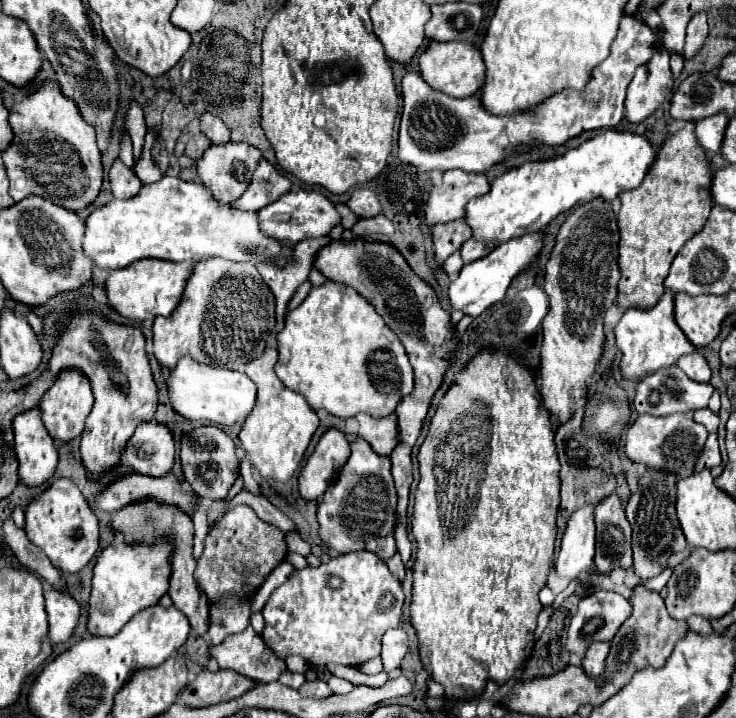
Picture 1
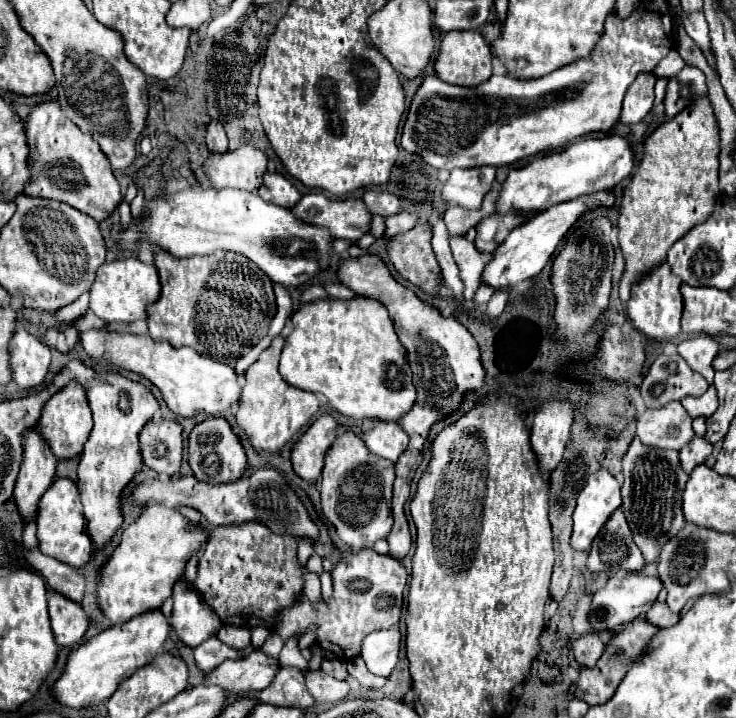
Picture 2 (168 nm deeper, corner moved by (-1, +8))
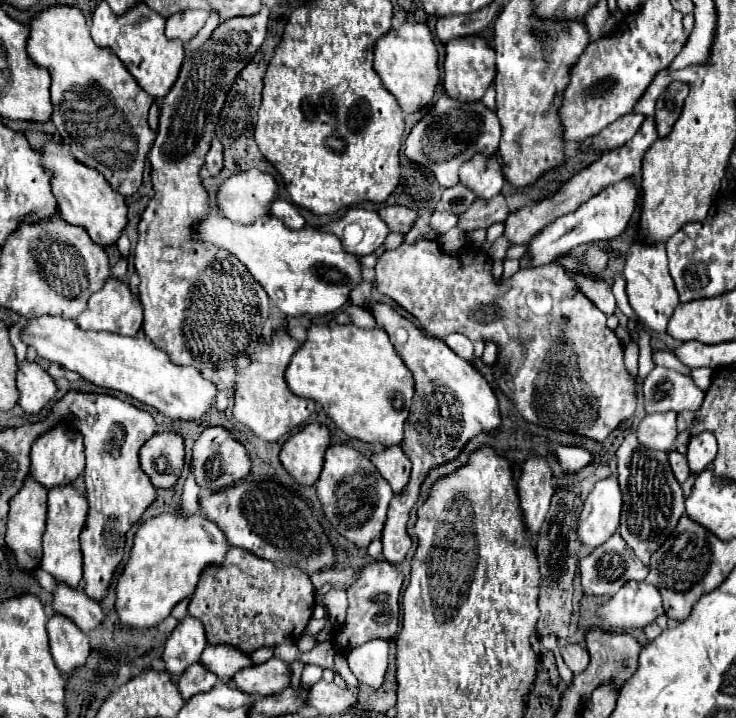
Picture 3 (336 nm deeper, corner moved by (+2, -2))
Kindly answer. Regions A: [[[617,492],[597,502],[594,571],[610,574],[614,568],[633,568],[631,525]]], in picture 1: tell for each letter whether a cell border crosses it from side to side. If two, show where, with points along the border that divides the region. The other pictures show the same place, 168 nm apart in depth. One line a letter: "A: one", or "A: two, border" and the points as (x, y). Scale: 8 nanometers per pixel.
A: one

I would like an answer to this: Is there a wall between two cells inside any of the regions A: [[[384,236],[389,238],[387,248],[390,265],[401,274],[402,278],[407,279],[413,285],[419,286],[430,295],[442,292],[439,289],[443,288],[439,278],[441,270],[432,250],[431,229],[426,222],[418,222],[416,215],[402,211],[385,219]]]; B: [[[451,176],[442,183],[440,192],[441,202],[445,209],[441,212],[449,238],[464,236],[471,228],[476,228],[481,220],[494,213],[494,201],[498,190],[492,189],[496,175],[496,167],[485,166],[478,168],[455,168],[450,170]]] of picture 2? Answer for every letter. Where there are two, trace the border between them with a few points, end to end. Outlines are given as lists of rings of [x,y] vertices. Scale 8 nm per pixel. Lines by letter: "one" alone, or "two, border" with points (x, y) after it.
A: two, border (417, 221), (410, 229), (389, 239)
B: two, border (491, 188), (483, 196), (480, 204), (473, 209), (451, 205), (445, 206)

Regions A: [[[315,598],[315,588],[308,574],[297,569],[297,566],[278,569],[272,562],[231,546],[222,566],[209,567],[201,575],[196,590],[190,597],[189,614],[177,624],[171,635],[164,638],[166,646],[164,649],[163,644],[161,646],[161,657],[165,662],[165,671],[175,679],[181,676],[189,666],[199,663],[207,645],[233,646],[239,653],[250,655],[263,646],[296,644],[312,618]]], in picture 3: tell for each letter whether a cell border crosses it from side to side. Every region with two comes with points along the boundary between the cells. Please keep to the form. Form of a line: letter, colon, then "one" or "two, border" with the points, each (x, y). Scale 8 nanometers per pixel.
A: two, border (188, 616), (194, 617), (201, 623), (207, 644)

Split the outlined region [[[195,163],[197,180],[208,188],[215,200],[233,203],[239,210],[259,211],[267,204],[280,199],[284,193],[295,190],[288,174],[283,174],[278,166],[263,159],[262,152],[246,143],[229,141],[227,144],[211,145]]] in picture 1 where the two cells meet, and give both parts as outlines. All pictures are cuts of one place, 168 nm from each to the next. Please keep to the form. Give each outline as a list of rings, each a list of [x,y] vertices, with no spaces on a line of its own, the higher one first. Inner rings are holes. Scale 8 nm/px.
[[[229,141],[227,144],[211,145],[203,154],[194,166],[195,171],[198,169],[196,178],[212,192],[215,200],[227,203],[234,203],[243,196],[248,189],[253,173],[263,159],[262,152],[255,146],[233,141]]]
[[[261,159],[252,175],[248,189],[233,205],[239,210],[259,211],[267,204],[280,199],[284,193],[295,190],[288,174],[283,174],[278,166]]]

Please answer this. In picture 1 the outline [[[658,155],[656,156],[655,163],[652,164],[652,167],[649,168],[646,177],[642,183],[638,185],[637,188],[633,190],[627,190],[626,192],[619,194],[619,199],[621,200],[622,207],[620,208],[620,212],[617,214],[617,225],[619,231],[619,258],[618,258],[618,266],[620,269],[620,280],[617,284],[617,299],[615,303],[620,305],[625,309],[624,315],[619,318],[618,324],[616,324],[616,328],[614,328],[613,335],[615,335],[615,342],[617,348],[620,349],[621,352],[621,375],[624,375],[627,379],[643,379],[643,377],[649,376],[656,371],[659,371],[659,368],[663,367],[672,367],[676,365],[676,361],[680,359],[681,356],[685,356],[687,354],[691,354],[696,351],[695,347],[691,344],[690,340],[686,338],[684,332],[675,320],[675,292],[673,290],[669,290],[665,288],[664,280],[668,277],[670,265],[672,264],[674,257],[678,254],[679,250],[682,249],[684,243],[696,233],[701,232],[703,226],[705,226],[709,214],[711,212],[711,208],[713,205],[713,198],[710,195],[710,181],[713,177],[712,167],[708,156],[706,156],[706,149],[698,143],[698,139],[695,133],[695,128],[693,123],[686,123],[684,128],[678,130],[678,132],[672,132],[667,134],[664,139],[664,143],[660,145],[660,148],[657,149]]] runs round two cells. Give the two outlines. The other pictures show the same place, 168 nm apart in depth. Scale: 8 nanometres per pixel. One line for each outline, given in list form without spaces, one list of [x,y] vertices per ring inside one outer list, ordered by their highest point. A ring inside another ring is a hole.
[[[686,123],[684,128],[678,132],[667,134],[664,143],[657,149],[657,153],[656,161],[649,168],[642,183],[633,190],[619,194],[622,207],[617,214],[617,225],[619,231],[618,266],[621,277],[617,284],[615,303],[624,309],[649,309],[658,303],[662,293],[667,290],[664,280],[668,277],[674,257],[687,240],[701,232],[713,205],[713,198],[710,195],[712,167],[708,156],[706,156],[706,149],[698,143],[693,123]]]
[[[665,290],[652,308],[627,308],[619,318],[613,335],[621,352],[621,375],[627,379],[643,379],[659,368],[672,367],[681,356],[696,351],[675,320],[675,292]]]

